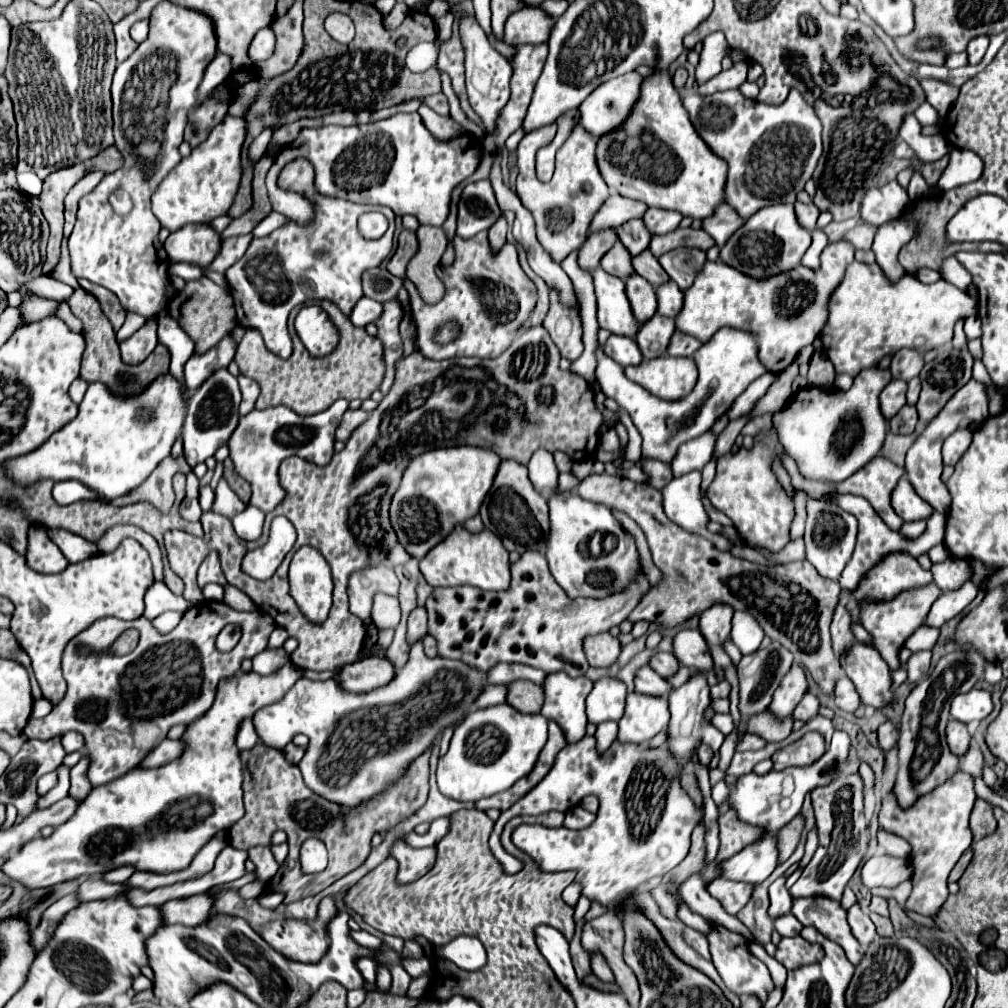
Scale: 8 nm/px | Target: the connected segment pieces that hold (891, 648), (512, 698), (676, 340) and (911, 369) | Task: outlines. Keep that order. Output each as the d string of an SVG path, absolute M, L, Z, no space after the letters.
M930 584L926 588L918 588L918 590L908 590L904 594L900 594L898 598L890 600L890 602L872 602L872 604L862 604L862 626L872 634L874 638L874 648L882 654L882 658L888 662L888 666L892 670L900 668L898 662L898 652L904 646L904 640L926 620L926 614L930 610L930 606L934 604L934 600L940 596L942 592Z
M514 682L508 686L508 704L522 714L538 714L544 706L544 688L534 682Z
M676 332L672 342L670 342L670 356L694 356L694 352L702 346L702 342L698 342L694 336L690 334L682 334L682 332Z
M900 350L892 358L890 372L892 372L892 378L900 378L900 380L908 382L908 380L912 380L914 376L920 374L922 366L924 366L922 354L914 352L914 350Z

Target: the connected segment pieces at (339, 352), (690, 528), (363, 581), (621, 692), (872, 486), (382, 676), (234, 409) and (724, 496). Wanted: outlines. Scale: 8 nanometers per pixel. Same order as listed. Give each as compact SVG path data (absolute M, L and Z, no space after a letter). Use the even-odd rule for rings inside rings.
M309 300L301 306L295 307L288 318L288 330L293 341L293 353L288 360L274 356L264 346L262 334L258 334L258 330L248 330L238 348L240 372L244 376L256 380L262 388L260 398L256 402L258 410L266 410L266 408L282 404L282 406L292 408L296 414L310 416L310 414L320 412L322 408L328 408L334 400L340 398L340 394L342 394L342 398L370 398L370 394L380 388L380 384L384 380L384 372L386 372L384 344L378 338L368 336L364 328L354 328L334 302ZM304 305L322 306L328 312L328 316L332 318L332 322L336 324L336 328L340 330L338 348L324 358L310 358L309 352L304 348L294 328L295 318Z
M698 470L688 472L680 478L674 478L662 490L664 512L682 530L702 536L702 538L710 540L719 550L729 552L732 542L724 536L708 532L708 528L706 528L710 518L708 518L708 512L702 502L700 478L702 478L702 474Z
M390 566L366 568L358 574L352 574L348 584L350 612L360 620L368 620L372 616L376 592L398 596L398 578Z
M602 678L594 684L586 700L586 714L590 724L602 724L608 720L618 722L624 714L624 700L626 700L626 686L614 678Z
M876 456L854 476L844 482L834 482L832 486L838 494L856 494L866 498L888 528L900 530L904 520L892 508L890 496L902 474L904 470L900 466L896 466L884 456Z
M366 658L362 662L354 662L344 666L338 680L346 682L348 690L354 692L370 692L374 688L386 686L394 680L396 666L388 658Z
M218 370L218 374L210 376L202 384L202 388L192 396L182 428L186 462L190 466L196 466L206 458L214 456L216 450L230 440L230 434L236 430L240 420L240 410L238 410L240 402L242 402L242 394L238 388L238 380L228 370Z
M768 428L754 438L752 448L740 448L734 454L722 456L718 460L716 478L706 490L706 496L712 502L712 506L724 512L734 522L740 536L748 544L766 546L774 552L782 550L790 542L788 528L794 520L794 504L786 496L784 488L780 486L772 470L772 462L780 460L782 454L784 448L778 442L778 434L774 432L774 428Z

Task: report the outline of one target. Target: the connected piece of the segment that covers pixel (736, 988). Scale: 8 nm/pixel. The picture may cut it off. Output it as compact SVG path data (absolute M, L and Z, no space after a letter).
M712 922L712 930L708 934L708 942L710 942L710 954L712 954L712 962L720 974L720 978L724 980L724 984L734 992L734 994L754 994L758 996L758 1000L764 1004L768 994L774 990L772 978L768 974L768 968L764 962L760 962L748 948L748 938L732 932L728 928L724 928L722 924Z

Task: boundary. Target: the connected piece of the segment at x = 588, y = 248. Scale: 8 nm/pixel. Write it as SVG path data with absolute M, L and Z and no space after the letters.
M604 228L604 230L598 230L598 232L590 234L590 238L578 250L580 268L588 270L588 272L598 268L600 260L602 260L602 254L606 254L606 250L610 250L610 246L614 246L616 242L618 242L616 228Z

